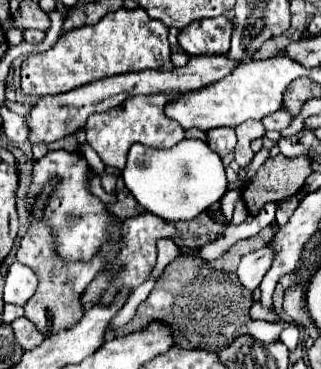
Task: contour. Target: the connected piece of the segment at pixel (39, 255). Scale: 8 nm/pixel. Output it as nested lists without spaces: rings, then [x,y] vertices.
[[[47,186],[45,192],[39,196],[39,202],[37,202],[37,206],[33,210],[33,224],[29,226],[29,230],[23,236],[23,240],[19,244],[19,250],[17,250],[17,260],[21,264],[29,266],[37,274],[37,278],[39,278],[37,292],[25,304],[25,318],[31,320],[37,326],[37,330],[43,332],[45,336],[51,336],[51,334],[57,334],[57,332],[61,332],[65,328],[71,328],[71,326],[75,326],[83,318],[83,314],[85,314],[85,308],[81,306],[83,292],[89,286],[89,282],[97,276],[101,266],[109,258],[113,258],[113,254],[117,250],[113,244],[107,244],[107,246],[103,246],[101,254],[93,262],[63,262],[57,256],[57,252],[53,250],[49,230],[39,222],[43,200],[45,200],[45,194],[49,194],[49,192],[51,192],[51,188]]]

